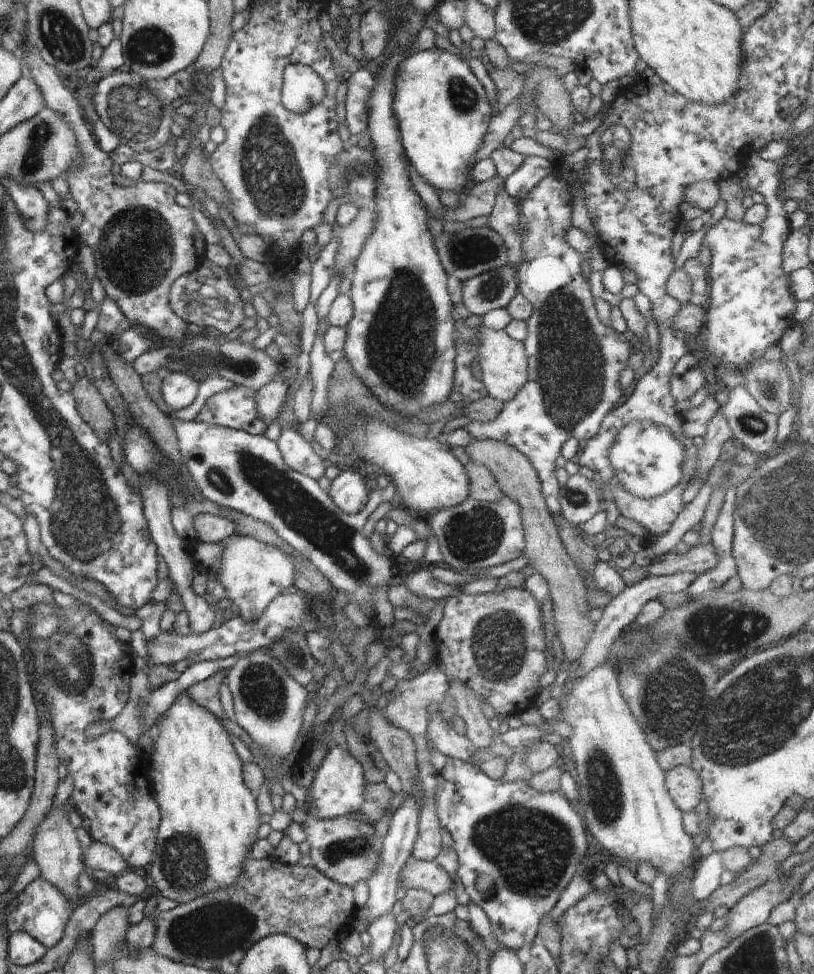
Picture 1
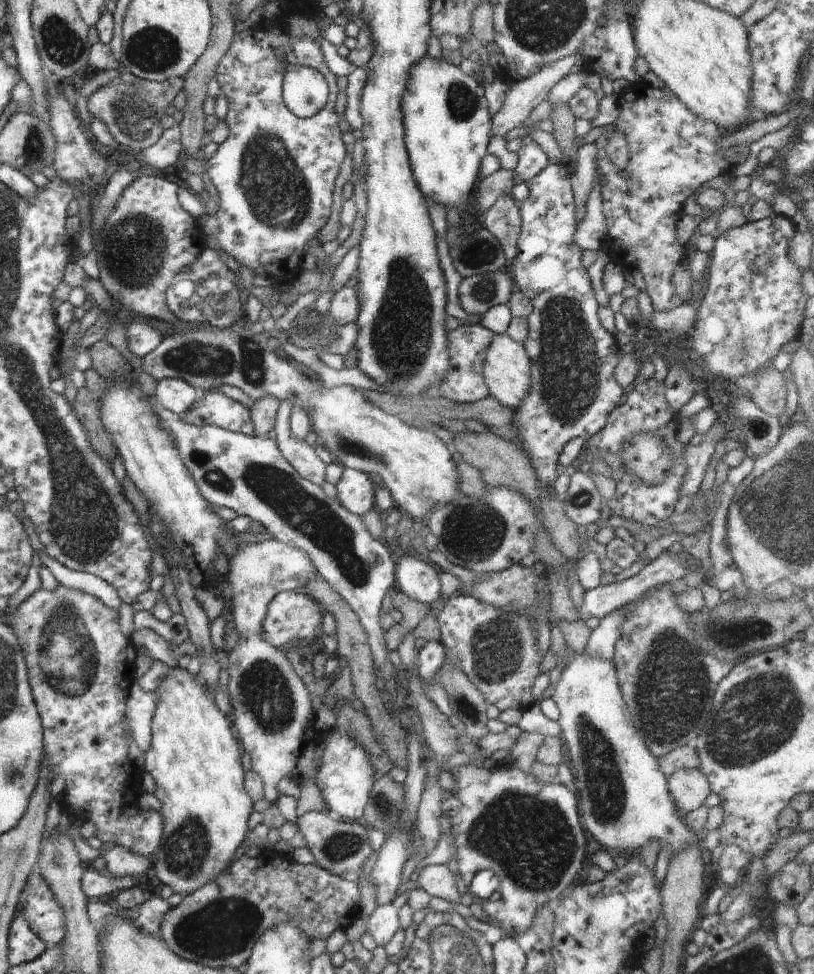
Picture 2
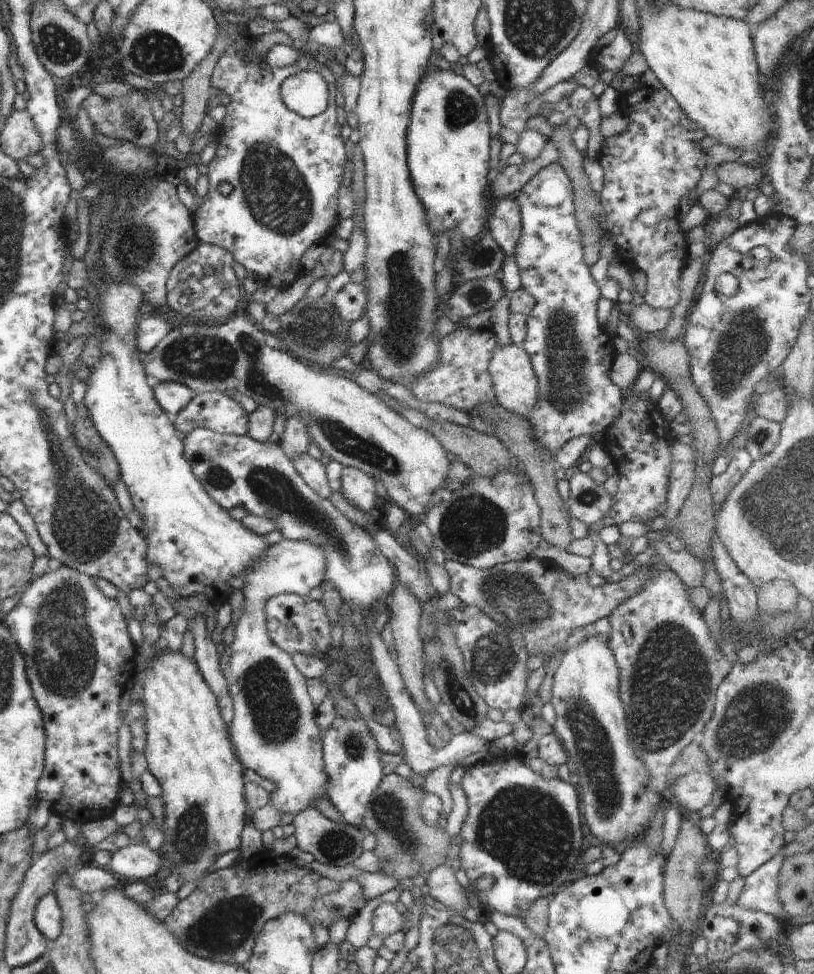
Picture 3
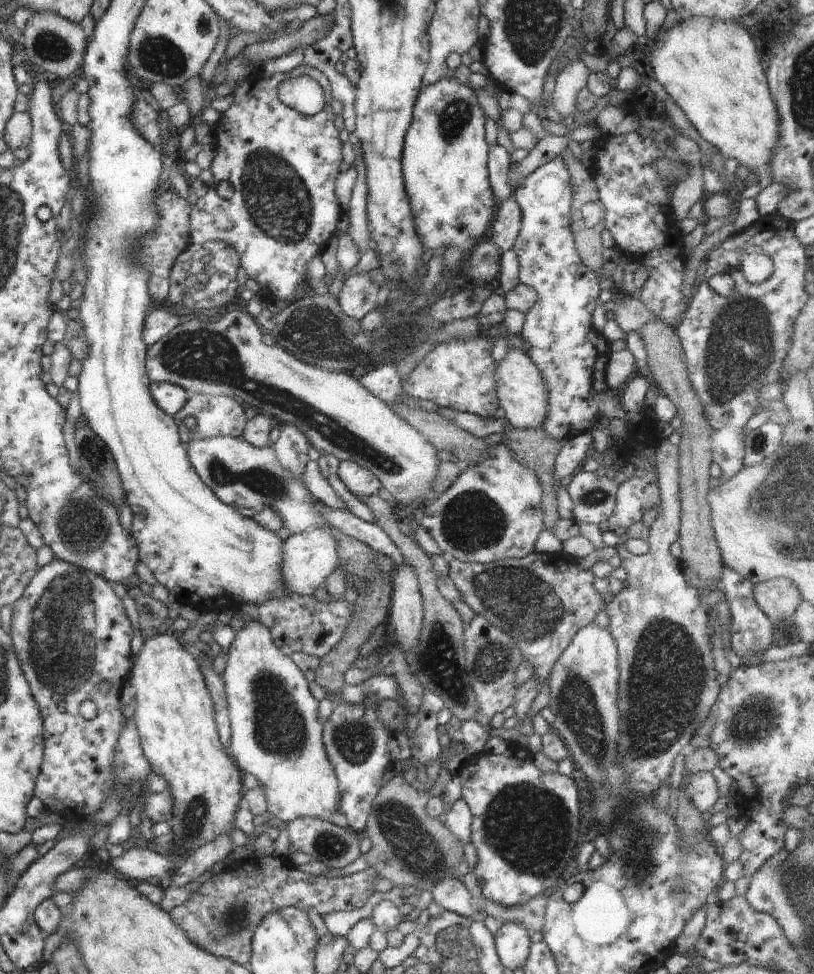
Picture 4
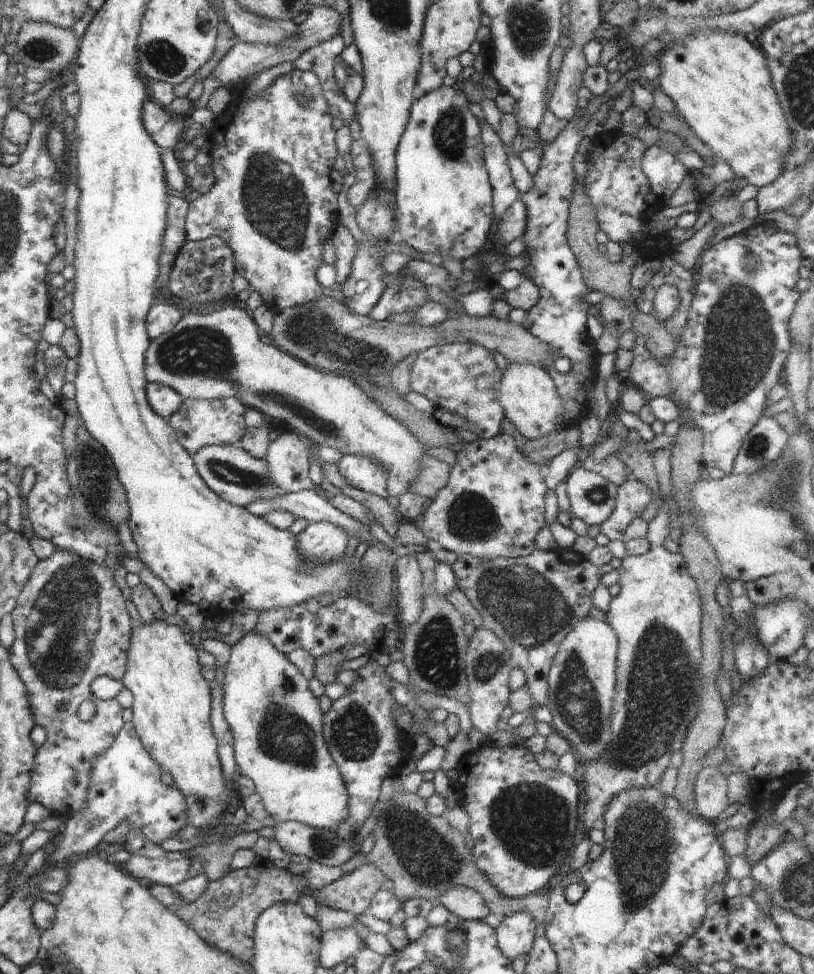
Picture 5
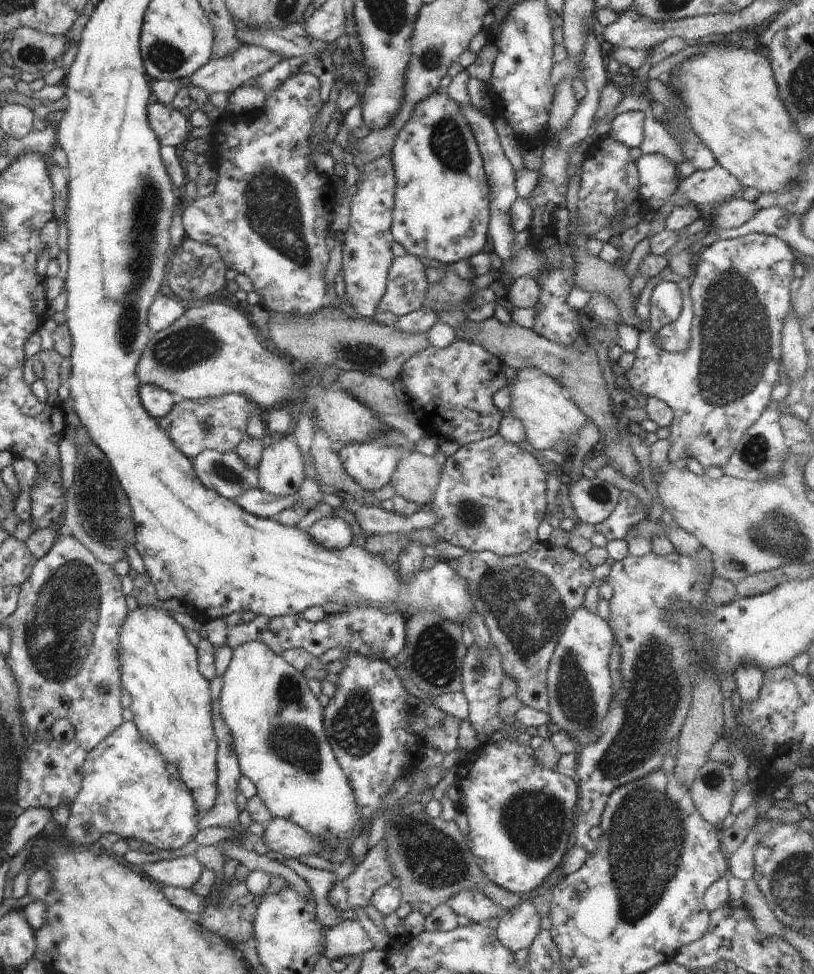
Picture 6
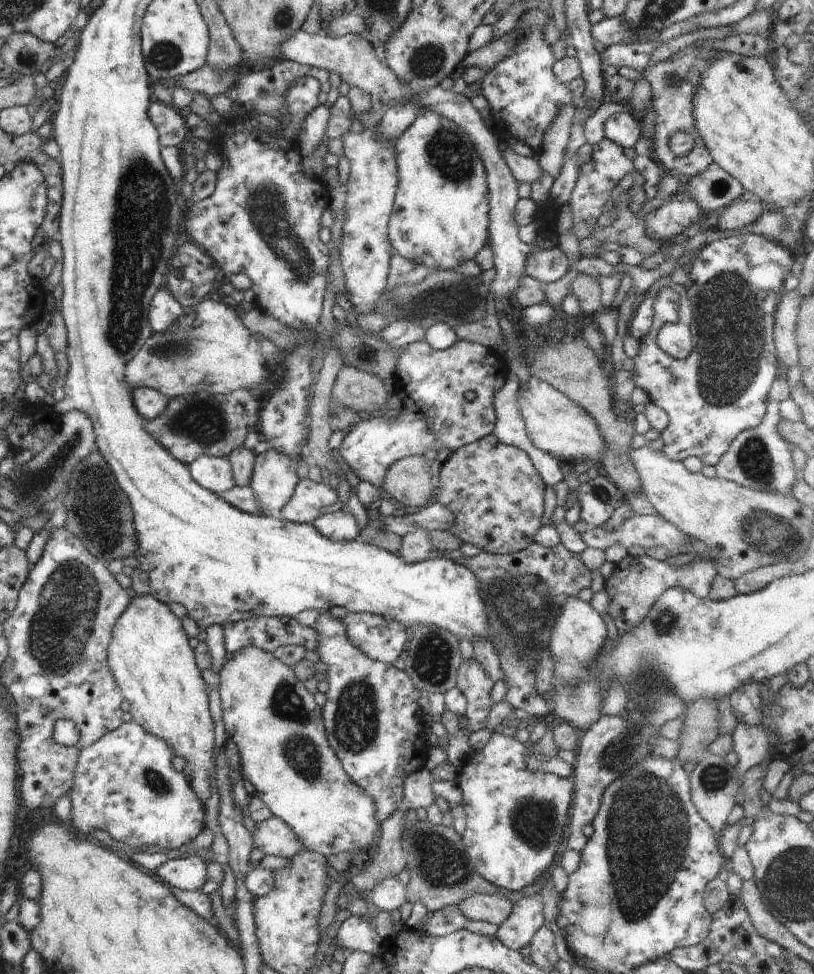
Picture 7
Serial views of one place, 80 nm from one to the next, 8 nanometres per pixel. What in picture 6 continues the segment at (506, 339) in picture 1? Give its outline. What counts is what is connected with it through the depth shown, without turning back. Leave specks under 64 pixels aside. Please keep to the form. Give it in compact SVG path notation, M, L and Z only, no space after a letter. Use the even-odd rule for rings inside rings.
M534 367L517 370L515 382L509 384L509 391L512 416L523 422L526 442L531 448L543 450L568 441L569 448L573 449L571 453L574 453L580 427L588 418L571 401L564 388L551 376Z

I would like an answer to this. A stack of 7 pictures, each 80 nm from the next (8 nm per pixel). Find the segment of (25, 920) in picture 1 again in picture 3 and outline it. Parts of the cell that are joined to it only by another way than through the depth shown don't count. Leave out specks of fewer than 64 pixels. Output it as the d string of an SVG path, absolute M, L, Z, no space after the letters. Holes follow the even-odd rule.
M52 892L43 894L36 903L33 921L40 934L54 942L62 934L63 914Z

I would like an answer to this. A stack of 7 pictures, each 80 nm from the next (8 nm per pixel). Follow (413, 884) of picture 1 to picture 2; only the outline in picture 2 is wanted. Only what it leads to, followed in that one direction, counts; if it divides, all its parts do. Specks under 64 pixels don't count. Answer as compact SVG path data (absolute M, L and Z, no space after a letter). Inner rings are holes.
M427 865L419 870L417 877L418 886L431 897L460 903L462 889L460 879L448 869L447 865Z

